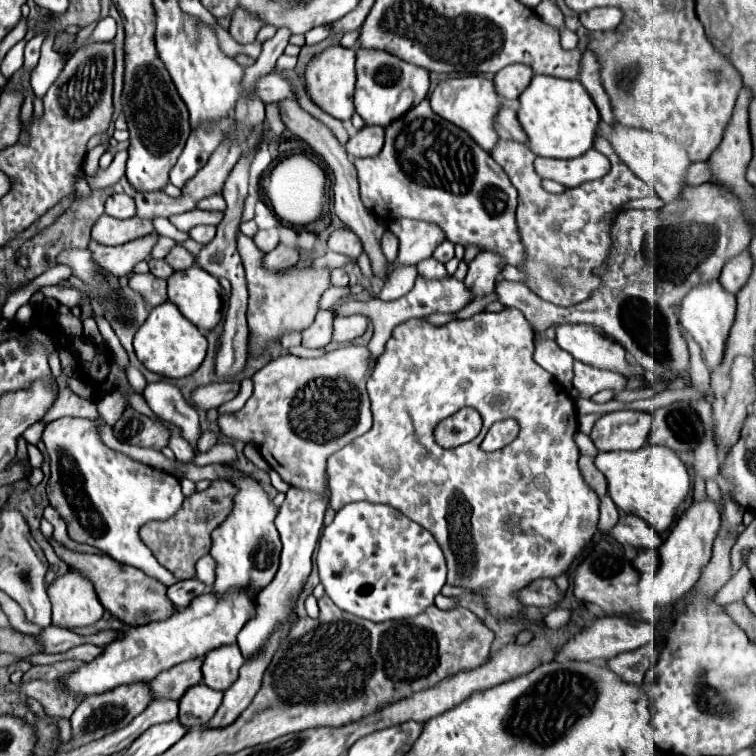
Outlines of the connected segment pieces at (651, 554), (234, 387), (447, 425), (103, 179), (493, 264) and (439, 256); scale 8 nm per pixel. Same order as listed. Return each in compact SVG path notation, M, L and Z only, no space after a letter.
M640 550L636 554L636 558L632 560L634 568L638 568L640 572L644 570L658 570L658 564L660 564L660 558L658 558L658 552L656 550Z
M210 382L210 384L198 386L196 390L192 390L190 402L196 408L210 410L210 408L216 408L216 406L232 400L238 394L238 388L240 388L240 384L236 384L236 382L220 382L220 384Z
M462 408L436 424L434 438L442 448L456 448L474 440L480 428L482 428L480 414L474 408Z
M126 150L116 152L112 164L106 170L98 170L96 178L88 178L90 188L106 188L106 186L116 184L126 172L126 160L128 160L128 152Z
M480 252L470 264L468 264L468 274L464 278L466 288L472 292L474 300L486 298L488 294L494 292L494 284L500 276L504 262L496 254L490 252Z
M444 240L436 250L434 250L434 254L432 254L438 262L442 262L442 264L446 264L448 260L452 260L454 258L454 244L452 242L448 242L448 240Z

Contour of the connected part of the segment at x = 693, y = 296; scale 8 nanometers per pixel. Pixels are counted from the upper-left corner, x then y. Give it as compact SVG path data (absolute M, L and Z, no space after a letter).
M718 280L702 282L700 286L694 286L680 304L680 314L678 314L680 324L700 344L700 348L712 368L722 362L724 342L726 342L730 326L734 322L734 310L736 310L736 296L728 294L728 290L724 290L724 286L720 286Z

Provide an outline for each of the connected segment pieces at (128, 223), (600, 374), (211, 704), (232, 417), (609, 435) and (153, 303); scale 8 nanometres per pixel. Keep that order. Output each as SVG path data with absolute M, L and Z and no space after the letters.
M100 216L92 228L92 240L106 246L120 246L124 242L132 242L136 238L144 238L156 232L152 220L134 216L128 220L116 220L112 216Z
M574 360L574 378L572 378L572 386L584 396L590 398L600 390L612 388L612 390L620 390L626 386L626 378L622 374L616 372L608 372L608 370L600 370L594 366L588 366L584 362Z
M204 682L190 686L180 698L180 722L184 726L200 726L208 722L222 702L222 692L212 690Z
M354 344L332 350L322 358L298 358L292 354L280 356L268 362L262 370L258 370L252 376L254 382L252 396L248 398L242 410L218 418L220 430L230 440L240 440L246 444L252 442L262 454L262 458L282 476L286 484L308 492L324 494L326 498L330 498L330 486L326 480L328 456L372 428L370 398L366 392L366 378L370 376L372 368L374 362L370 360L366 346L354 346Z
M618 410L598 418L590 434L600 452L610 450L638 450L646 444L652 424L650 412Z
M150 272L148 274L134 274L130 278L130 288L144 298L148 310L152 310L152 308L156 308L168 300L166 280L160 280L156 276L152 276Z

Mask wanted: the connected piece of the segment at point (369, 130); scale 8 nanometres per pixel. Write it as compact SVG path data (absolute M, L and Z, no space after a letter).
M364 126L348 140L346 152L352 158L364 158L364 156L376 156L382 150L382 146L384 146L384 128Z

